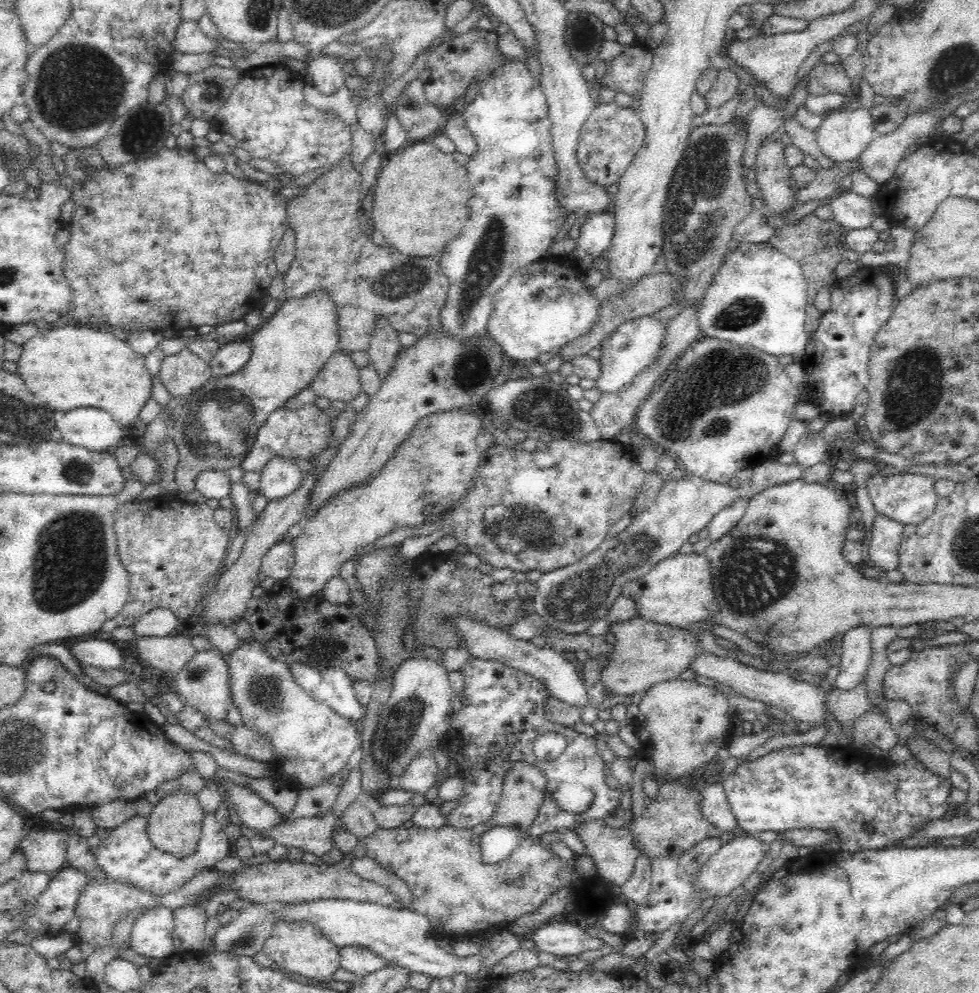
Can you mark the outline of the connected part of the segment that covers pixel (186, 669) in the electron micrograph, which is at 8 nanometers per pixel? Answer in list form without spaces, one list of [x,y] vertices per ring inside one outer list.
[[[216,646],[196,649],[194,656],[172,676],[187,705],[194,706],[212,720],[224,720],[229,710],[229,665],[224,659],[225,655]]]

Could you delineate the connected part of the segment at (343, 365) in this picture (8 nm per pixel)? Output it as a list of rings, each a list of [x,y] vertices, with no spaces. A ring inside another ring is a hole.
[[[333,352],[326,364],[309,384],[315,396],[324,396],[329,401],[342,400],[349,404],[361,392],[359,368],[350,355]]]

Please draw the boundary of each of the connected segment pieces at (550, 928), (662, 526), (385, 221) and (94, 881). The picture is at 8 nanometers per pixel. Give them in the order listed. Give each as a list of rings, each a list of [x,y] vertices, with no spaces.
[[[566,922],[542,925],[530,934],[536,947],[555,957],[596,955],[606,944],[600,938],[587,934],[582,928]]]
[[[770,460],[754,466],[751,470],[752,478],[750,478],[750,483],[742,483],[738,490],[731,488],[728,483],[721,484],[703,480],[698,476],[690,474],[685,474],[682,480],[666,482],[654,504],[650,508],[645,509],[644,512],[641,512],[618,536],[612,539],[604,539],[595,552],[588,554],[578,563],[543,573],[535,582],[537,589],[536,594],[532,597],[532,606],[535,608],[534,612],[541,616],[551,628],[558,629],[560,632],[568,634],[584,633],[584,630],[594,620],[598,620],[598,618],[602,618],[602,616],[606,616],[609,613],[614,600],[621,595],[620,588],[623,584],[644,576],[662,560],[676,556],[680,547],[684,542],[687,542],[688,537],[692,536],[692,534],[697,534],[699,530],[706,527],[706,524],[722,508],[726,508],[726,506],[740,498],[752,499],[762,490],[776,484],[792,483],[792,480],[802,478],[806,469],[796,463],[796,460],[792,464],[779,464],[777,461]]]
[[[410,142],[394,153],[386,154],[373,188],[372,221],[388,244],[398,246],[402,254],[413,257],[437,257],[444,246],[456,238],[468,218],[468,200],[473,196],[466,177],[466,167],[458,165],[450,153],[445,153],[433,142]]]
[[[107,876],[89,879],[80,893],[74,912],[74,918],[80,921],[80,929],[74,934],[75,945],[93,945],[95,951],[111,946],[120,922],[129,918],[138,920],[140,916],[156,910],[159,904],[158,894],[134,887],[127,880],[114,880]]]

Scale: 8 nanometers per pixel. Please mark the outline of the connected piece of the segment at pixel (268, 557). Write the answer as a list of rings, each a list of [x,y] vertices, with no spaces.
[[[288,537],[272,546],[262,558],[260,571],[274,580],[284,579],[290,576],[295,568],[295,555]]]

